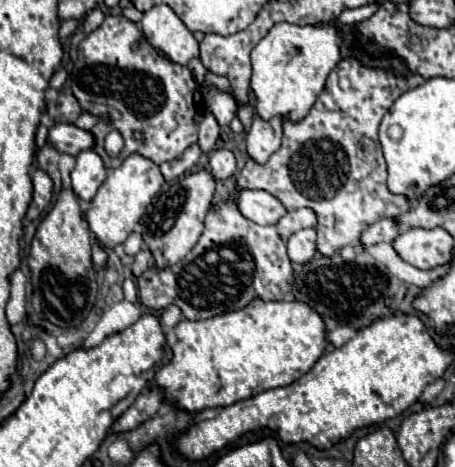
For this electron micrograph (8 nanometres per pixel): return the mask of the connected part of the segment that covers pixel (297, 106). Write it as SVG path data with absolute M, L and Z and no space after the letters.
M276 23L268 35L252 49L252 81L250 89L256 93L256 111L262 119L274 115L302 119L316 97L324 89L328 73L342 59L342 37L332 23L318 25L290 25Z

